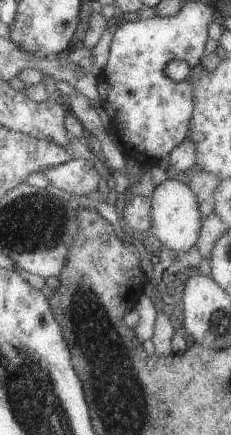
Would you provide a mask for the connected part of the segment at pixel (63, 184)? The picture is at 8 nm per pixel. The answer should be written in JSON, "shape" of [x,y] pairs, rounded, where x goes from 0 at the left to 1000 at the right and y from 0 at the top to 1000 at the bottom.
{"shape":[[[316,363],[281,377],[199,386],[182,395],[225,428],[368,451],[424,437],[420,428],[442,409],[403,372],[372,366]]]}

